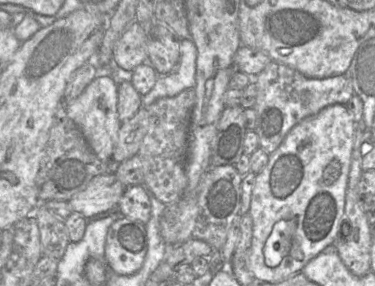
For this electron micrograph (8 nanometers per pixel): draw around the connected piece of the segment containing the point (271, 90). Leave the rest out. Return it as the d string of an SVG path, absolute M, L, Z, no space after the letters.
M274 61L251 78L258 90L253 106L256 112L254 131L259 138L259 147L268 154L274 152L288 132L303 119L333 104L346 105L354 95L352 82L346 74L323 79L308 78L297 70Z

